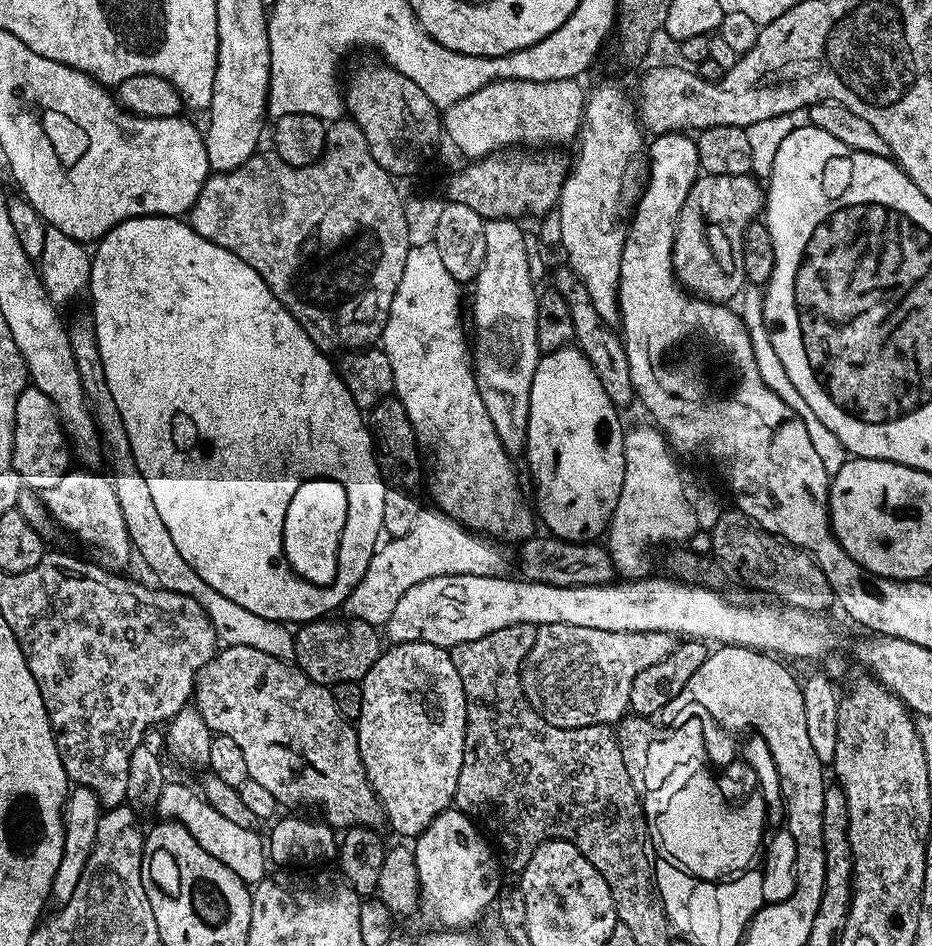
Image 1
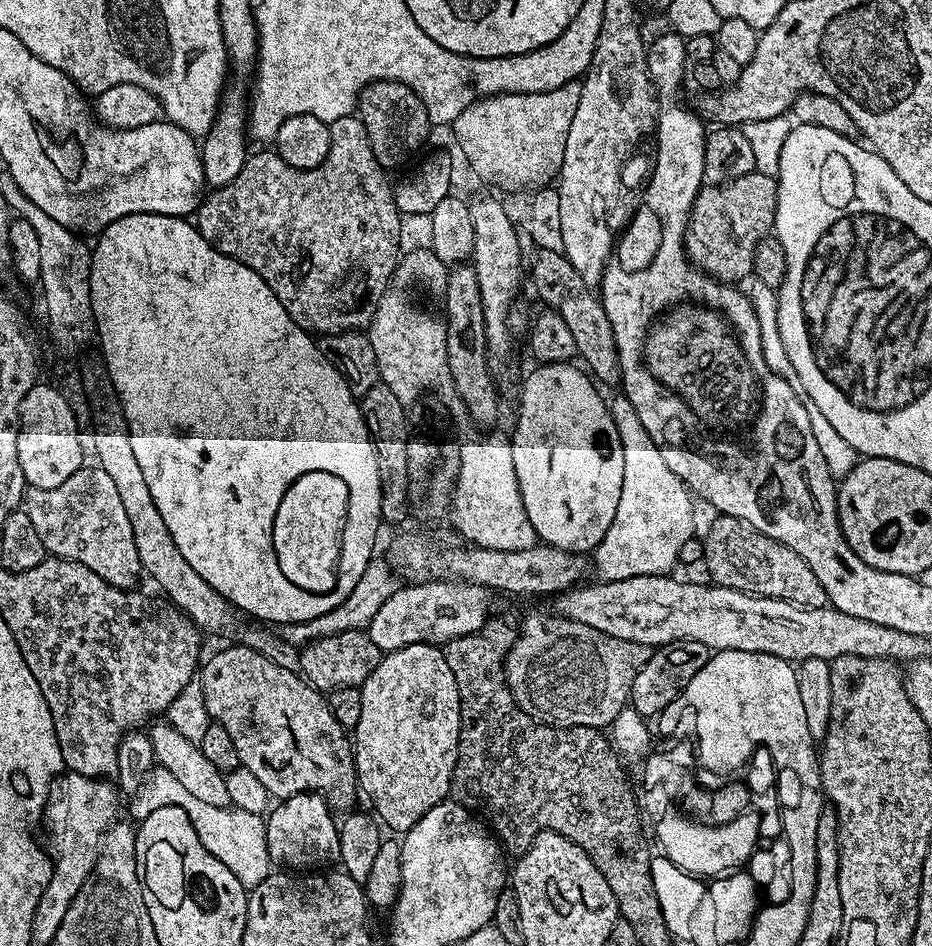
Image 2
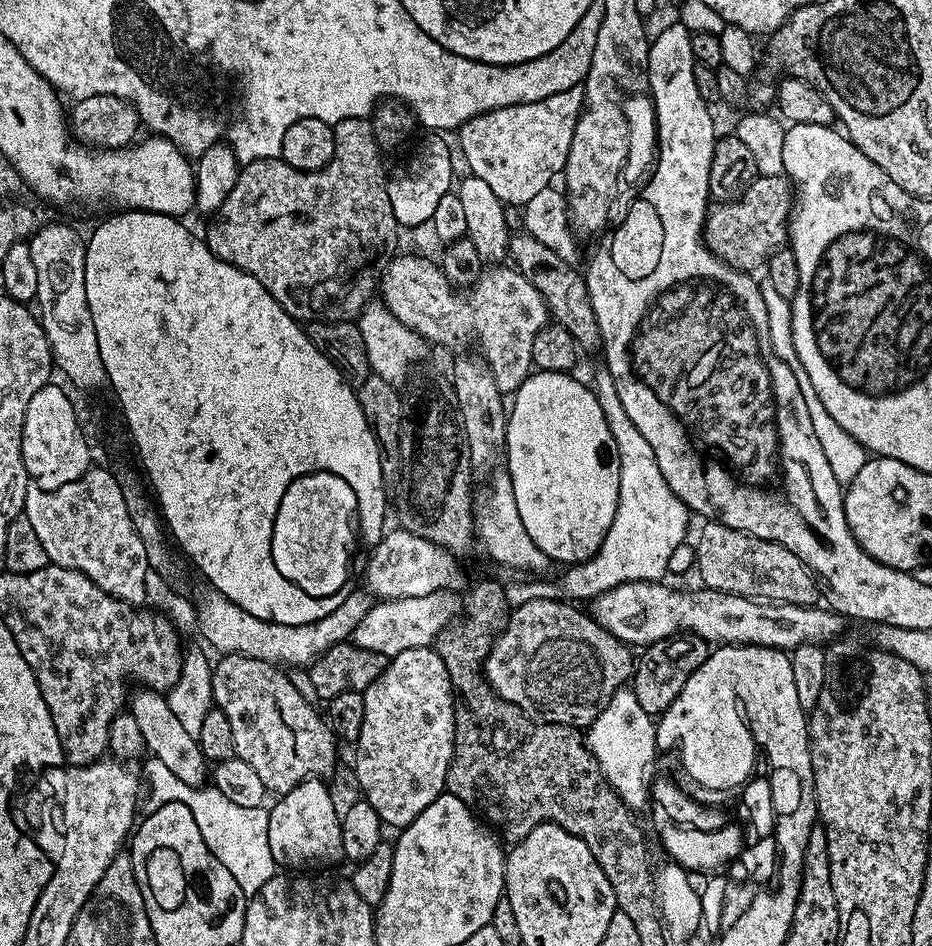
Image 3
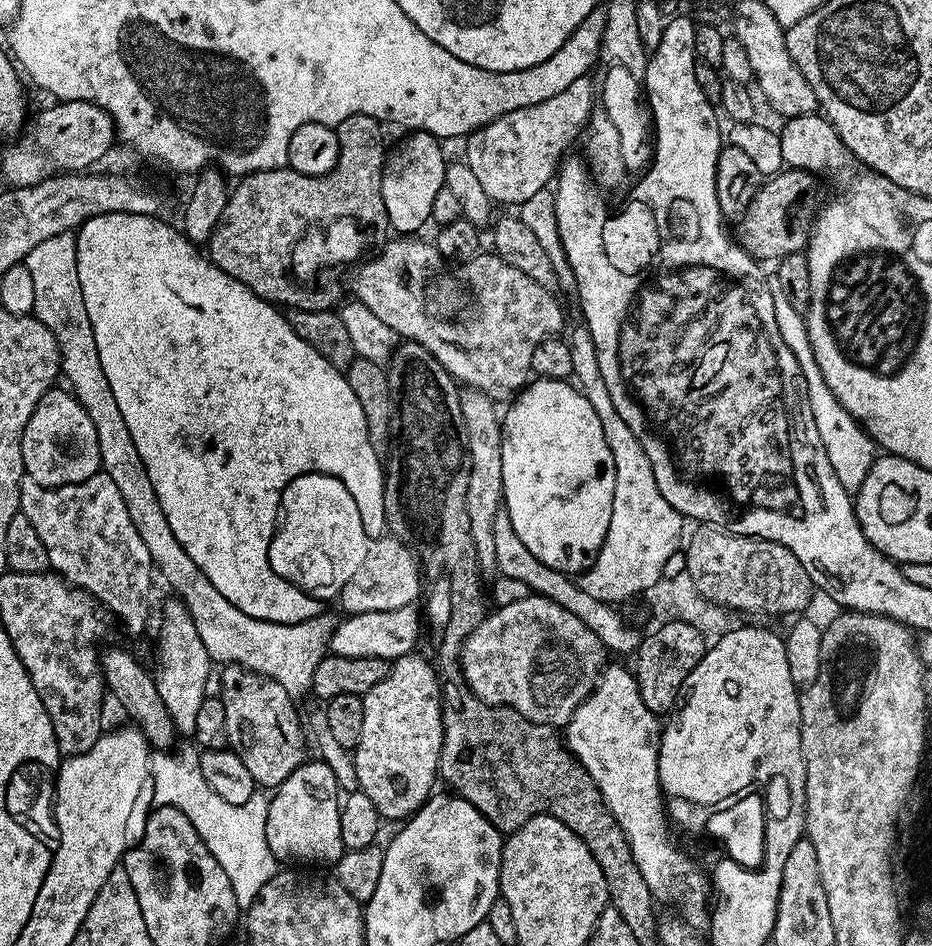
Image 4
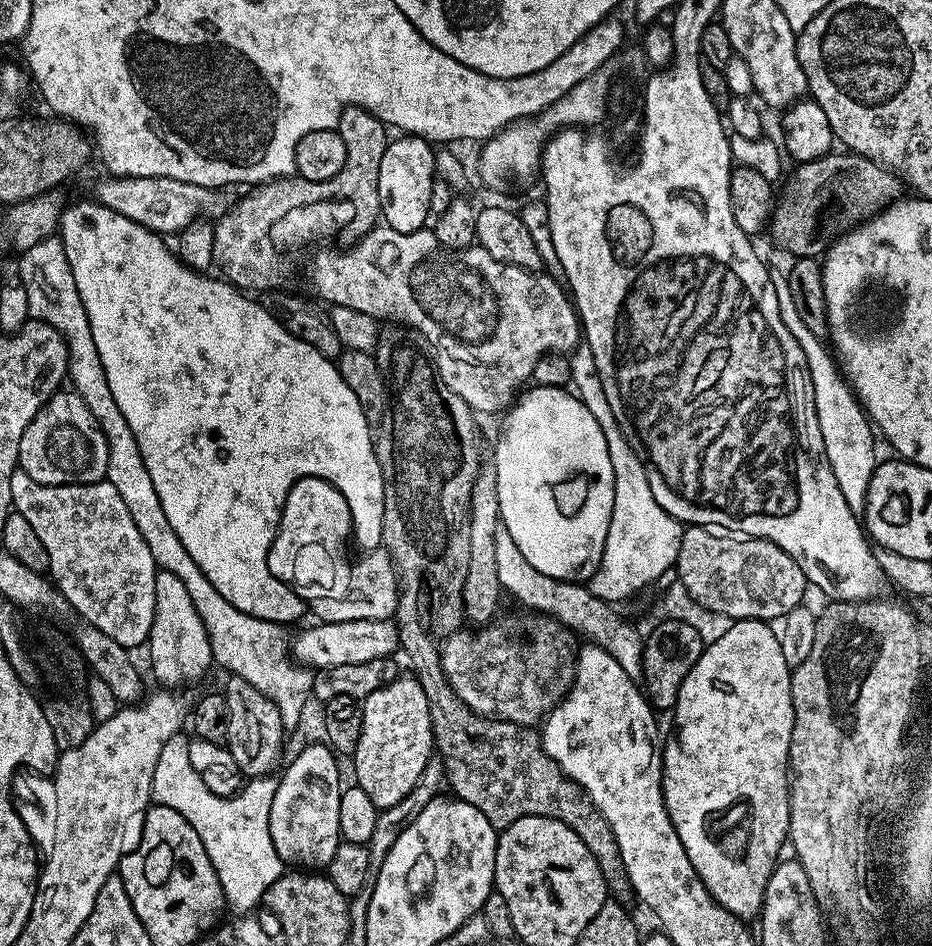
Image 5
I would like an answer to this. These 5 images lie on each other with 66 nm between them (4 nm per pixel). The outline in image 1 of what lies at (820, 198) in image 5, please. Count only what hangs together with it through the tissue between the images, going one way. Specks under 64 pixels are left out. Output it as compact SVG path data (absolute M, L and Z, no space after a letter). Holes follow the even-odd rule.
M734 174L697 175L686 202L676 221L676 237L672 247L672 271L677 280L692 295L713 302L732 302L739 297L746 287L744 275L744 241L749 226L763 213L765 189L755 175L735 176Z

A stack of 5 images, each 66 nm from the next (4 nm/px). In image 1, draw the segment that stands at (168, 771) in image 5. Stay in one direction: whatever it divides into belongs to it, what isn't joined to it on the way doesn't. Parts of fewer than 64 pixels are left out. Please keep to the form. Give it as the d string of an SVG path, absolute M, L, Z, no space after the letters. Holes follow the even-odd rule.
M165 783L160 792L159 803L161 817L171 818L184 824L186 830L190 830L190 834L194 834L198 846L202 846L202 850L206 850L206 854L214 854L214 858L218 858L218 862L230 866L230 870L234 870L234 874L238 874L238 878L242 878L245 884L255 886L258 881L264 879L266 844L262 836L259 836L259 831L246 830L245 827L238 826L237 823L230 822L227 818L222 818L222 815L218 814L213 806L210 806L196 792L192 793L184 784Z

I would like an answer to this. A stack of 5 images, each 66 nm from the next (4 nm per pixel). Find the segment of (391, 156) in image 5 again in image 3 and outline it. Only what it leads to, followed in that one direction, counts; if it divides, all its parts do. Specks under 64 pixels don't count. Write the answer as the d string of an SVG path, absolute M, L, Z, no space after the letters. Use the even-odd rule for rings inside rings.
M438 134L427 136L430 137L421 144L420 149L396 173L388 176L390 210L394 210L394 218L401 229L416 228L419 224L427 225L436 210L438 200L451 193L454 186L454 160L447 142L438 137L441 136Z

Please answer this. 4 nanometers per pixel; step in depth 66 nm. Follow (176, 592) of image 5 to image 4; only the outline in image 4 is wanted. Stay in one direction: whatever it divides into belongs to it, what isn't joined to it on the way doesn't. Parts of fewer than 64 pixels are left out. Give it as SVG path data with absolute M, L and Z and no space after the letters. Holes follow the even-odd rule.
M171 598L162 608L160 620L160 636L158 638L158 654L160 668L155 673L158 693L162 698L179 735L193 737L197 730L199 707L208 695L208 678L213 661L206 653L206 646L198 635L197 627L190 618L183 601Z

